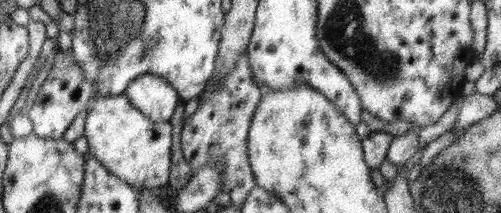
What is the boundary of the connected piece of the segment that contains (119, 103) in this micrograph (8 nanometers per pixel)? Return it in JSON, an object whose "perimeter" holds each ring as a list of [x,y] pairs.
{"perimeter":[[[98,96],[88,111],[84,124],[88,155],[97,159],[112,175],[119,177],[137,189],[168,186],[172,125],[156,123],[136,110],[127,96]]]}

